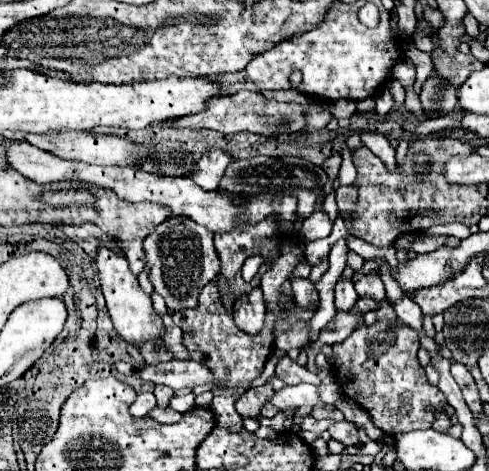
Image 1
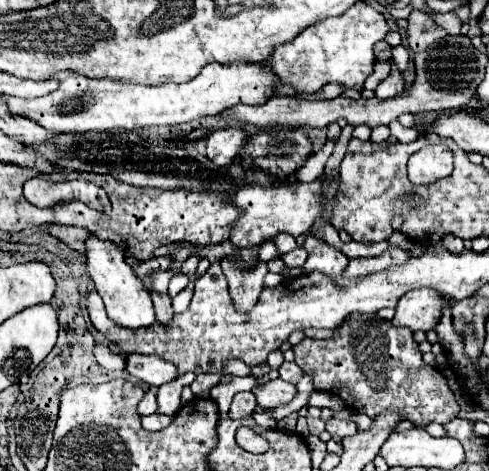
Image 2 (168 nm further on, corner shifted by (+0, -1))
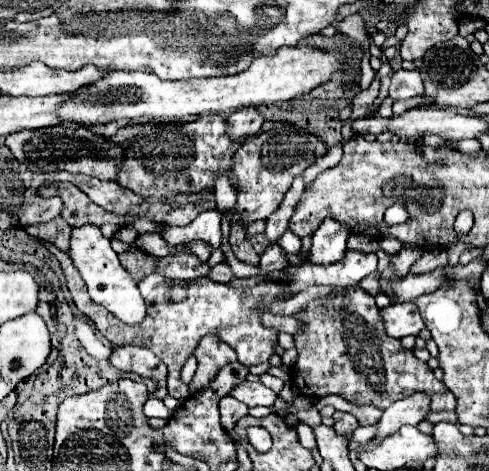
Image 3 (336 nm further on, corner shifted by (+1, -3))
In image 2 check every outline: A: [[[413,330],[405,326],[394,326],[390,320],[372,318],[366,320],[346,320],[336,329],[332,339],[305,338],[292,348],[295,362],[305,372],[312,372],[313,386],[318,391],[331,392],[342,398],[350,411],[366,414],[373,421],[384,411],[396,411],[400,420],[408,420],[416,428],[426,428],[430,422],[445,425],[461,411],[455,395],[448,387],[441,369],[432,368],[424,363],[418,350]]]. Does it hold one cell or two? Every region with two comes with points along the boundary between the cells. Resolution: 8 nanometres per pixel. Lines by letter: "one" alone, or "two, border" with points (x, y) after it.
A: one

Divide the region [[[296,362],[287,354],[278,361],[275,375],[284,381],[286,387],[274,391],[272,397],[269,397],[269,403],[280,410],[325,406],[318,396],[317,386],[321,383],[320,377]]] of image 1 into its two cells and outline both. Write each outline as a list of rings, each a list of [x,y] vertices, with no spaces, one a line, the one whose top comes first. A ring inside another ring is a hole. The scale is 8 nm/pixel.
[[[287,355],[278,361],[275,369],[275,375],[278,379],[282,379],[286,385],[299,385],[299,383],[307,383],[315,386],[320,385],[321,379],[317,374],[312,373],[307,367],[301,367],[292,361]]]
[[[307,383],[299,385],[286,385],[279,391],[274,391],[269,397],[269,403],[280,410],[296,409],[300,407],[325,406],[325,403],[318,396],[317,386]]]

